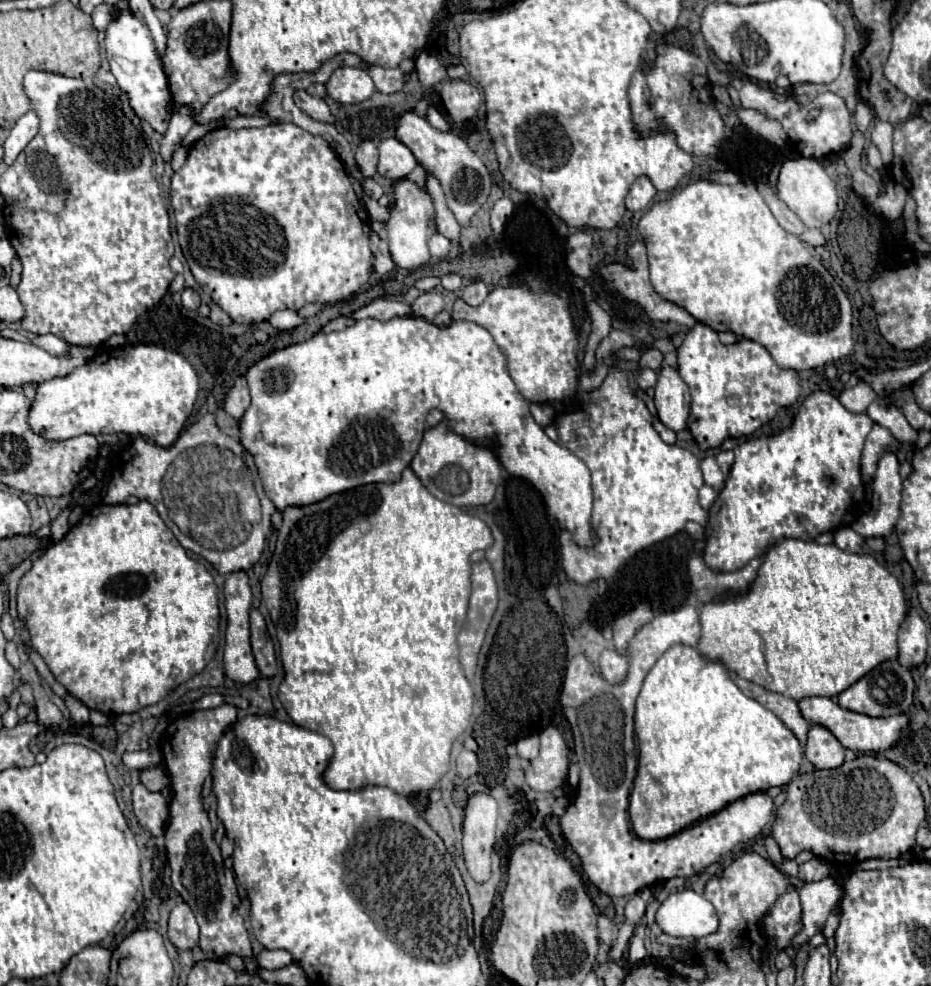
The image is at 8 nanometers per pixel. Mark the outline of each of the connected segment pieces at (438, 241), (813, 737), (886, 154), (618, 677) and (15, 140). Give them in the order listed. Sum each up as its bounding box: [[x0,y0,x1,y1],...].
[[429,234,449,258],[805,726,845,768],[871,120,893,164],[599,650,627,684],[3,110,39,164]]

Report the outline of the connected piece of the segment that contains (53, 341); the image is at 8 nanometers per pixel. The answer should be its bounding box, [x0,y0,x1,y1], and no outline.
[35,334,67,354]

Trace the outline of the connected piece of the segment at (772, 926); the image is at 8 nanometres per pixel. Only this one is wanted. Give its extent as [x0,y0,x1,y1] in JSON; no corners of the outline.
[763,890,801,950]

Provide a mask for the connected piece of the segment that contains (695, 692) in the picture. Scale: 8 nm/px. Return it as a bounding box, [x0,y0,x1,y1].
[629,646,803,840]

